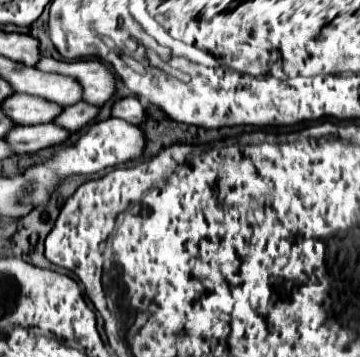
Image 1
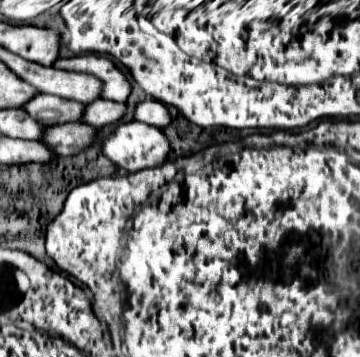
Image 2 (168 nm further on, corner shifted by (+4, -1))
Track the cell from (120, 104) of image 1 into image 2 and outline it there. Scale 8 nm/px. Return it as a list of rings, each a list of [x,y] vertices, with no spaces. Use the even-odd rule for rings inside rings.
[[[145,100],[135,110],[135,120],[153,124],[157,128],[165,128],[171,124],[171,114],[163,102],[157,100]]]

